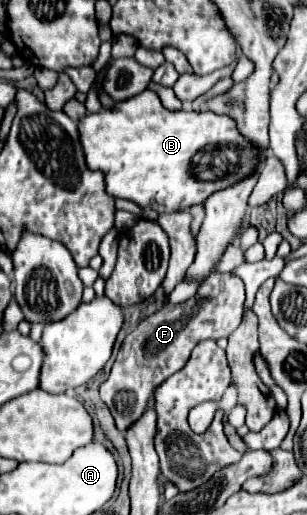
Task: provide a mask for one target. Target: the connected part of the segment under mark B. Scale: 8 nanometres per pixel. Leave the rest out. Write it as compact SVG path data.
M146 90L138 96L118 102L114 110L100 110L96 114L86 114L80 124L80 142L86 154L86 164L92 170L102 170L106 174L106 192L116 198L126 198L142 208L152 208L158 214L188 210L246 176L252 176L258 168L260 150L246 140L230 116L214 114L210 110L166 110L156 92Z

